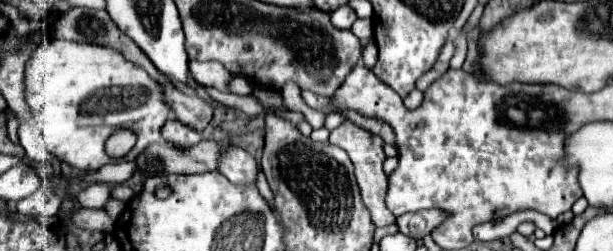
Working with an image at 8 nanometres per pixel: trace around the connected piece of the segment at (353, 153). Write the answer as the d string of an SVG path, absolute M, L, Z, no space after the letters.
M345 121L341 127L333 129L331 131L331 137L329 141L341 149L345 149L355 165L355 175L357 175L357 183L359 183L359 189L361 189L361 195L363 195L363 203L365 207L371 211L371 217L373 217L373 223L377 227L385 227L389 223L395 223L395 215L387 209L385 205L385 195L387 195L387 185L389 185L389 179L383 171L383 161L385 161L385 151L383 151L383 139L375 137L373 133L357 127L355 123L351 121Z

